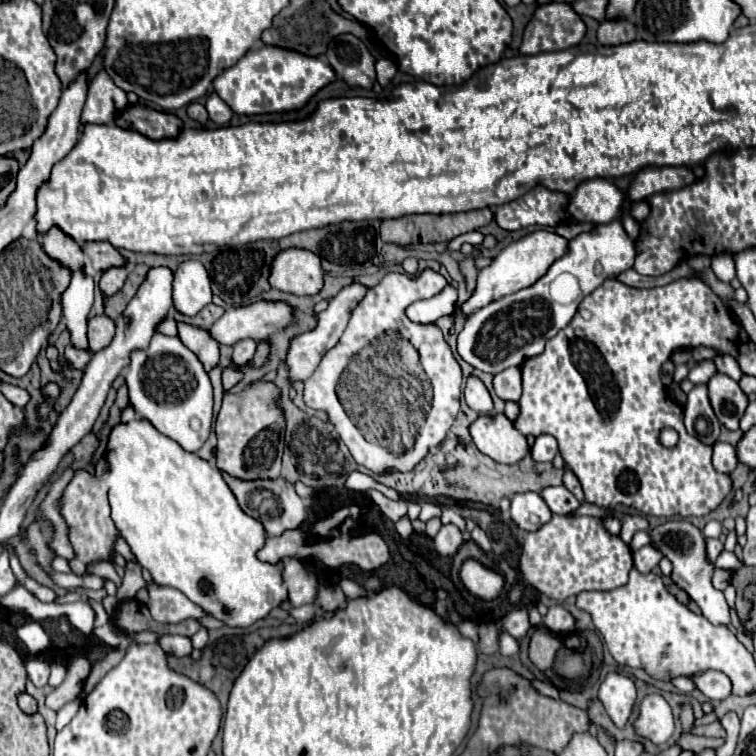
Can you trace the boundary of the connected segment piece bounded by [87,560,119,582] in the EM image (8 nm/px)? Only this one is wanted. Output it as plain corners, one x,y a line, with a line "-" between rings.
91,562
89,564
89,570
87,570
89,574
97,574
97,576
101,576
101,578
109,578
109,580
117,580
119,576
117,576
117,572
113,570
113,564
111,562

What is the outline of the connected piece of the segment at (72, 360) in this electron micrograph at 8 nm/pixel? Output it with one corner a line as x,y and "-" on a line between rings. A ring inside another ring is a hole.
67,346
67,350
65,350
65,362
67,362
67,366
73,368
73,370
83,370
83,368
87,366
89,358
91,358
91,352
77,350
77,348
73,348
73,346

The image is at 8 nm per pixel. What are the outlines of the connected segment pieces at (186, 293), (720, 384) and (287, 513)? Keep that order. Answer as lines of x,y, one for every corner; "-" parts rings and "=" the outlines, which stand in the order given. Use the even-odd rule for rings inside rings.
185,260
175,270
173,302
177,310
187,316
195,316
203,306
211,302
209,274
199,260
=
717,372
707,382
707,390
709,390
711,406
713,406
719,422
725,424
729,430
737,430
739,420
749,404
747,396
739,388
739,384
735,380
731,380
727,374
=
223,474
223,478
225,478
227,486
231,488
231,492
235,494
241,510
245,514
249,514
251,518
257,518
269,536
279,536
287,528
301,526
301,522
307,516
307,508
301,502
301,498
295,494
293,484
283,480
283,478
257,480
257,482
245,482
241,478
229,478
229,474

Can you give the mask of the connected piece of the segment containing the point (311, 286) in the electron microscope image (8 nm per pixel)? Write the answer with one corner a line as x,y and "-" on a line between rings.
289,248
273,258
269,268
271,288
297,296
317,294
323,286
321,260
309,250

